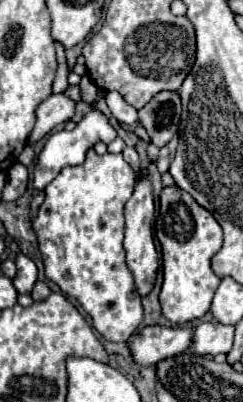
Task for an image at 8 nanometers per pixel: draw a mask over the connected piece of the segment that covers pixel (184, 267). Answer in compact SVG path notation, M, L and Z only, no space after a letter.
M164 187L160 193L160 217L156 219L156 237L162 247L162 289L160 305L166 319L174 325L200 319L212 303L214 291L220 283L210 269L212 255L222 245L222 229L218 221L204 207L196 205L188 193L176 187Z

